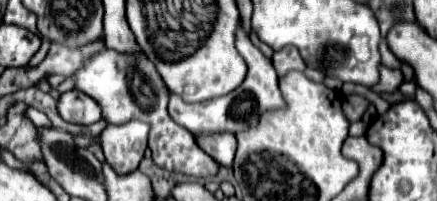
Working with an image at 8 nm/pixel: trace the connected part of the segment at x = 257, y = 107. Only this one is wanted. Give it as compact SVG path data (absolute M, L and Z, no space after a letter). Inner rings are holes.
M242 27L238 29L236 47L238 47L240 55L244 57L244 61L248 65L248 75L246 75L244 83L238 89L234 89L230 95L216 97L216 99L210 99L210 101L204 101L204 103L194 103L194 105L184 103L174 93L170 95L170 117L178 125L186 127L196 137L214 135L214 133L238 133L238 131L246 131L250 127L256 127L258 121L260 121L260 117L266 111L286 107L286 101L284 101L284 97L280 93L280 87L278 87L278 75L276 75L276 69L272 67L272 61L266 59L256 45L252 45L252 41L248 39L248 35L244 33Z

